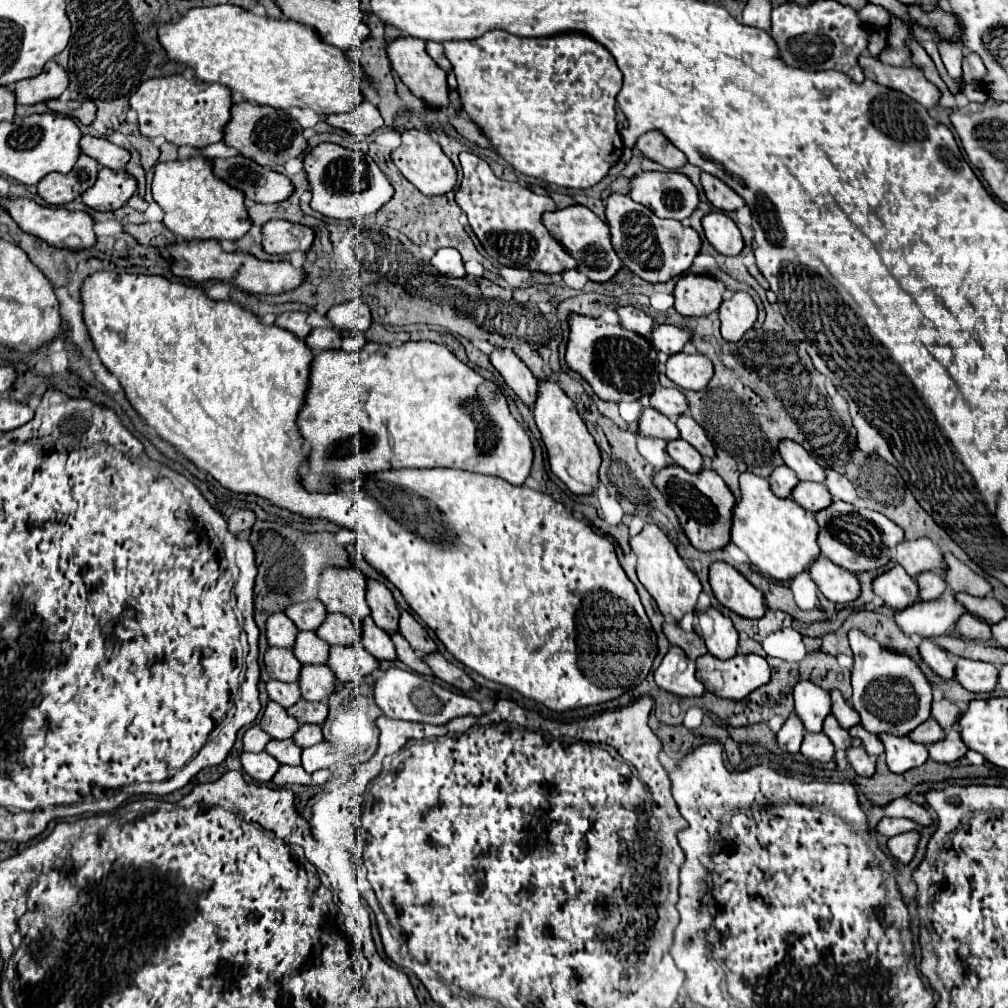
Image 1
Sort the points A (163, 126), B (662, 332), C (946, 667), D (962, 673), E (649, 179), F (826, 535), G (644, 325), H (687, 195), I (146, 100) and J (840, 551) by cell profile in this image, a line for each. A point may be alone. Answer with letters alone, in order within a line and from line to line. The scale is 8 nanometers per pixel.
A I
B
C
D
E H
F J
G

